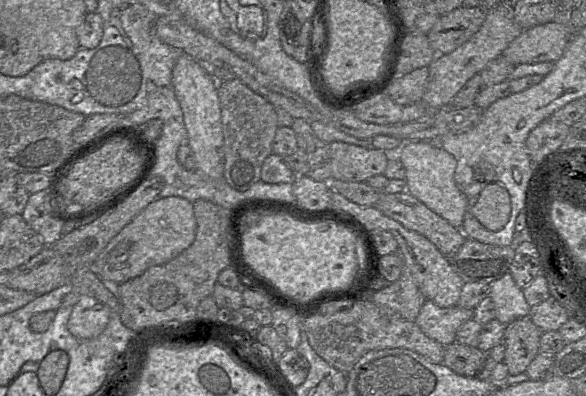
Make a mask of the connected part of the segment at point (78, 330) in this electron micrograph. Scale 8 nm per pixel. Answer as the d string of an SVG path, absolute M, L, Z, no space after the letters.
M80 295L73 306L67 328L79 340L89 340L98 337L106 328L111 315L111 309L87 295Z

